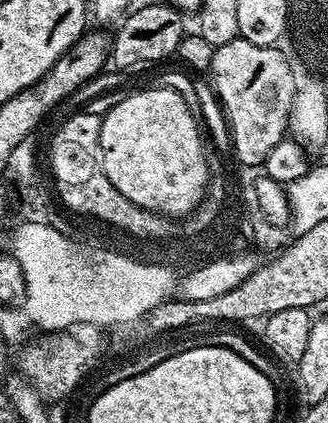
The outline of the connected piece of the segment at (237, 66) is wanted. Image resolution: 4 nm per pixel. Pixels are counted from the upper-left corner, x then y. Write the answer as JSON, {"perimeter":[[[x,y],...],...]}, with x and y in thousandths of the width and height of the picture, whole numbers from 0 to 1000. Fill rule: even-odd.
{"perimeter":[[[723,85],[704,102],[652,113],[643,158],[631,165],[698,284],[710,362],[747,390],[805,392],[826,357],[875,324],[893,236],[912,227],[912,182],[893,175],[896,147],[881,147],[851,118],[780,109]]]}

